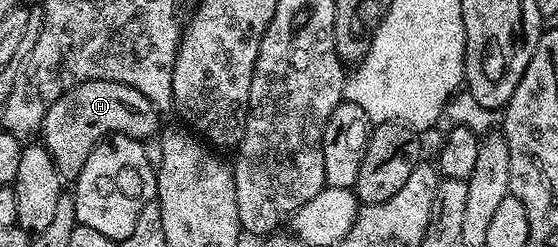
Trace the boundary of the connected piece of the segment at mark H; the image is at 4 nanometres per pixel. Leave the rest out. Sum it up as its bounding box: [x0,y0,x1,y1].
[41,81,160,179]

